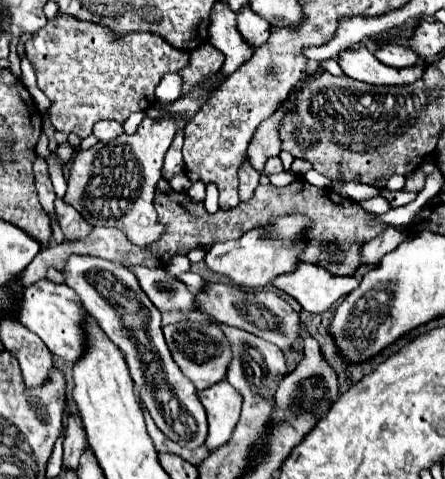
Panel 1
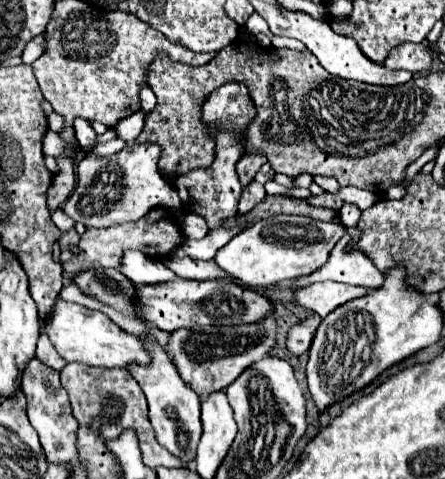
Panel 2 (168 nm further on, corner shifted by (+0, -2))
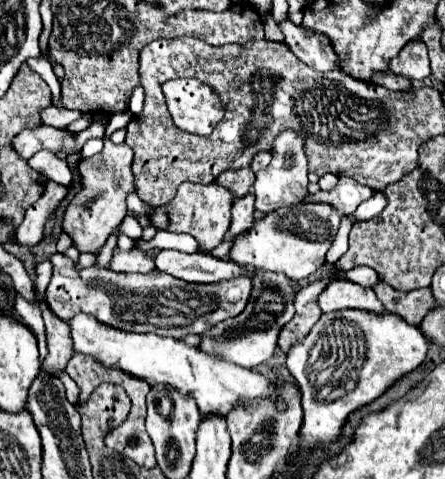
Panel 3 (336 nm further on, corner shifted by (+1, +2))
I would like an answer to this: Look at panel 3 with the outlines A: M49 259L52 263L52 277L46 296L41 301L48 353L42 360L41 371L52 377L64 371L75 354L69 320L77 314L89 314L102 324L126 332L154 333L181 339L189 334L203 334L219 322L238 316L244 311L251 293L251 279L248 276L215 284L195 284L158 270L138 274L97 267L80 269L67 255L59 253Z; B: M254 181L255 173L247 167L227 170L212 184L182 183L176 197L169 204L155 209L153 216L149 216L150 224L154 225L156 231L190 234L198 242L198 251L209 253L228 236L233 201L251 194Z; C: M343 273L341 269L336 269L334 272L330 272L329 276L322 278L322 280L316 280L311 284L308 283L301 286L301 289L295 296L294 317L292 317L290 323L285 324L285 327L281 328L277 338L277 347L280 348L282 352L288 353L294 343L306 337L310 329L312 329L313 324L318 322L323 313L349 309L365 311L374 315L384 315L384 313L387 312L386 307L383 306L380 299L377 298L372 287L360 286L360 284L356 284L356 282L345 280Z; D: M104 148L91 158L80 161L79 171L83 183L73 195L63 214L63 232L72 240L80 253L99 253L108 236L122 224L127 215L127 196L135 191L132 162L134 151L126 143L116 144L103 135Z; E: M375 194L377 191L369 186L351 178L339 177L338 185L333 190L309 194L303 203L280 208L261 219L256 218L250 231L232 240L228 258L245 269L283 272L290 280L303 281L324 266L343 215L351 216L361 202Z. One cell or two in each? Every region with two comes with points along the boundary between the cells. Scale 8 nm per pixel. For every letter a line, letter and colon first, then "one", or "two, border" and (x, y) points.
A: two, border (44, 299), (45, 304), (50, 310), (68, 323)
B: two, border (216, 182), (225, 187), (236, 199)
C: two, border (343, 278), (332, 280), (320, 292), (317, 304), (323, 312)
D: one
E: two, border (303, 202), (313, 200), (325, 201), (342, 215)

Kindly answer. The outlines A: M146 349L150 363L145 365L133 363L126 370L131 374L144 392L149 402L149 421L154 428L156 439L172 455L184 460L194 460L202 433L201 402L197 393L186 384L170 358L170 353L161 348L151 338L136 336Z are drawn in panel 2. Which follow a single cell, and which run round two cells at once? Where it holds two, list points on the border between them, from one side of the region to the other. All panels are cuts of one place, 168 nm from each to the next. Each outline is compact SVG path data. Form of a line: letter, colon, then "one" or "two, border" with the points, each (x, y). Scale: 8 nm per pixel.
A: one

